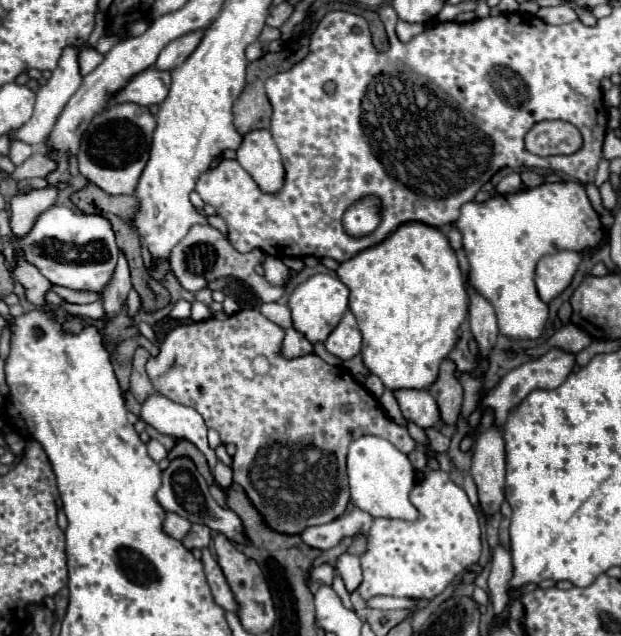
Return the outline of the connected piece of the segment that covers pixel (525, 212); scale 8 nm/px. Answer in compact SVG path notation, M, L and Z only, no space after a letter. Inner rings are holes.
M579 182L541 184L529 190L493 196L481 204L467 202L461 208L461 218L455 222L455 226L463 232L463 248L469 260L471 284L493 304L499 322L499 332L507 338L531 338L531 340L541 336L549 316L547 304L541 302L533 282L537 260L545 254L553 254L555 250L575 250L575 252L591 250L597 248L605 238L599 214L593 210L585 186Z

